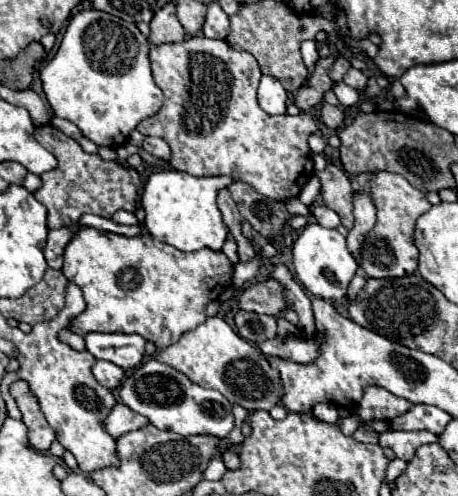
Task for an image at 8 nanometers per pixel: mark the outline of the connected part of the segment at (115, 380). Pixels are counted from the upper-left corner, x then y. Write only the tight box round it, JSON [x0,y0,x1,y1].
[93,360,125,390]

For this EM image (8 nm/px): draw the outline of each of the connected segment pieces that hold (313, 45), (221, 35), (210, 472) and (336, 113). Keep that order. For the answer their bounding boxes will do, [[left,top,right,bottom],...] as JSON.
[[301,42,319,72],[203,2,229,40],[203,456,227,480],[321,104,345,130]]

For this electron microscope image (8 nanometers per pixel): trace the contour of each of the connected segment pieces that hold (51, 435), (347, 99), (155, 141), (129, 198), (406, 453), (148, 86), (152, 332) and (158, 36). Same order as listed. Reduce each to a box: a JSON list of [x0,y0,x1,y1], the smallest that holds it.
[[10,382,55,452],[333,82,359,106],[143,136,171,158],[35,124,141,228],[379,430,437,462],[39,8,163,146],[61,226,233,350],[149,2,185,46]]

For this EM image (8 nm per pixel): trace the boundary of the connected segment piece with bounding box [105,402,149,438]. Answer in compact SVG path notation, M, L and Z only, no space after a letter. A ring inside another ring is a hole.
M115 404L115 408L111 410L111 414L105 420L105 428L113 438L119 438L131 430L139 430L143 426L147 426L149 420L133 410L129 410L129 406L125 404Z

